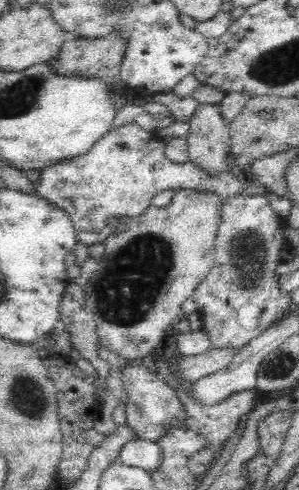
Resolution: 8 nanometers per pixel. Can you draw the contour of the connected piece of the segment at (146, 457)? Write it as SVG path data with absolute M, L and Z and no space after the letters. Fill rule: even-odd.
M130 439L130 443L124 443L118 455L118 462L132 467L139 467L146 471L156 471L162 461L162 450L154 441L146 439Z

